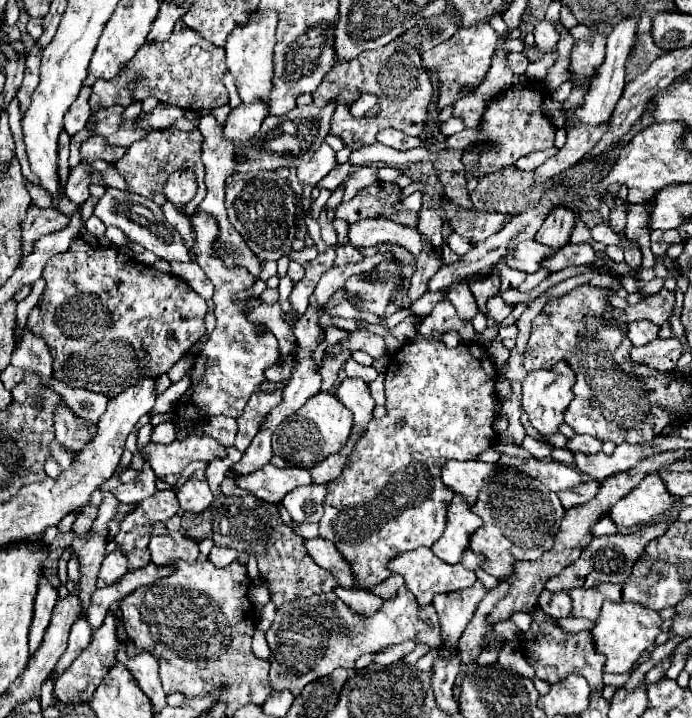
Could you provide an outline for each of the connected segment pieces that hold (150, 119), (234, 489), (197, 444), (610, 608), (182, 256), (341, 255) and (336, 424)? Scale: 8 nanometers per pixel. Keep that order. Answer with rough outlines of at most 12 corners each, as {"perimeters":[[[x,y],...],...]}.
{"perimeters":[[[158,104],[136,122],[144,130],[164,130],[186,110]],[[232,478],[222,480],[220,492],[224,496],[244,496]],[[190,434],[138,454],[158,480],[174,484],[190,462],[226,458],[210,436]],[[604,602],[590,634],[604,672],[624,674],[660,634],[640,604]],[[106,188],[94,214],[160,260],[190,262],[160,206]],[[352,246],[336,248],[336,266],[360,262],[362,254]],[[318,392],[272,434],[272,450],[314,468],[348,440],[352,414]]]}

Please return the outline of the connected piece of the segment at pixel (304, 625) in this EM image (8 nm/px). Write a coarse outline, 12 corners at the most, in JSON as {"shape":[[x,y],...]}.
{"shape":[[406,586],[356,616],[334,592],[286,602],[270,688],[298,696],[362,654],[444,644]]}

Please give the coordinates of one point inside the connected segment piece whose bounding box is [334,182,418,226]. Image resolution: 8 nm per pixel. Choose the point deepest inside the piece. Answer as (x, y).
(379, 198)

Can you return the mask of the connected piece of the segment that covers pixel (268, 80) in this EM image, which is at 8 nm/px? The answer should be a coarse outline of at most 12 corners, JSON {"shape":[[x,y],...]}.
{"shape":[[278,12],[230,32],[226,64],[242,102],[270,100]]}

